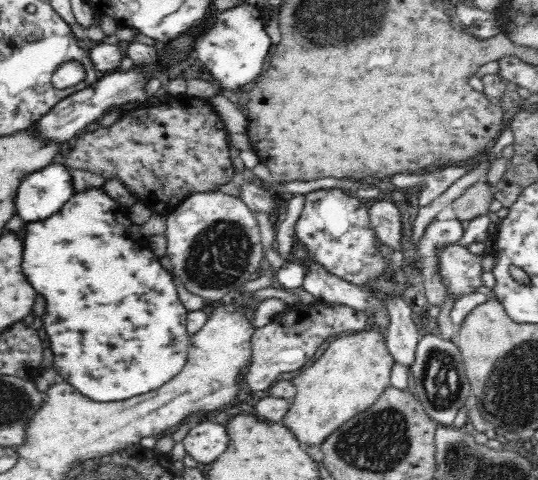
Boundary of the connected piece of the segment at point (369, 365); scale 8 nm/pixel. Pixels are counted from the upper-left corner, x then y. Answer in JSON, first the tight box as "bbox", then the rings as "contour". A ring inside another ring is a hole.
{"bbox":[281,329,395,443],"contour":[[[380,329],[338,336],[320,358],[291,379],[296,387],[296,394],[281,425],[287,425],[295,433],[299,443],[323,443],[328,435],[347,421],[371,408],[381,393],[391,386],[393,363],[395,358],[389,354],[385,336]]]}

